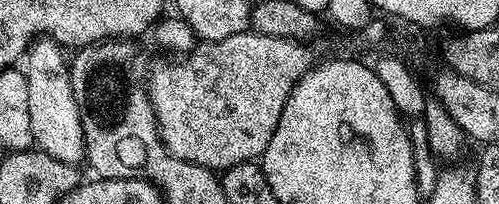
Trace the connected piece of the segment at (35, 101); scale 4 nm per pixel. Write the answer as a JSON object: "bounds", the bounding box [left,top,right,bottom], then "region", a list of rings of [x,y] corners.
{"bounds":[24,37,86,164],"region":[[[38,37],[31,42],[24,56],[24,70],[28,81],[28,118],[32,125],[34,147],[56,157],[56,161],[81,164],[86,158],[84,125],[80,125],[80,109],[72,93],[70,64],[63,48],[55,39]]]}

